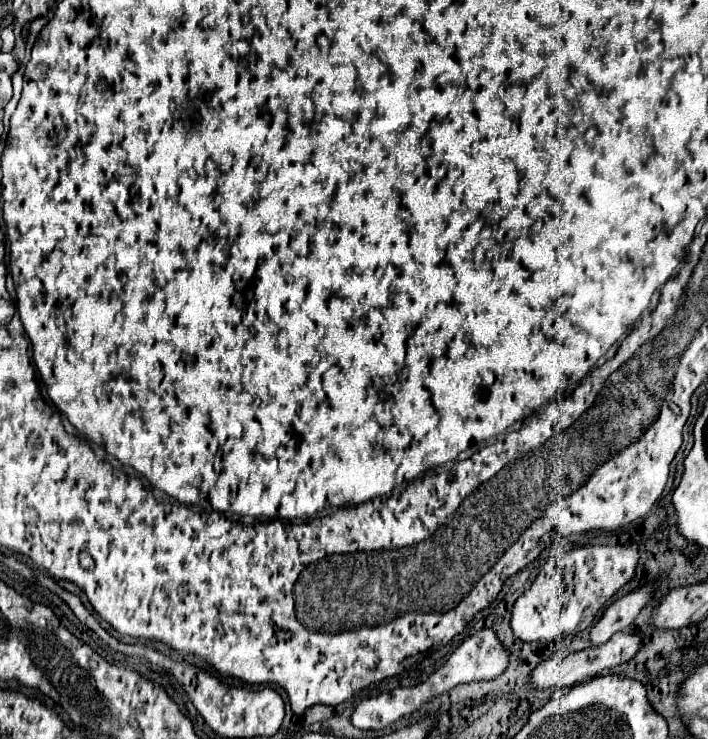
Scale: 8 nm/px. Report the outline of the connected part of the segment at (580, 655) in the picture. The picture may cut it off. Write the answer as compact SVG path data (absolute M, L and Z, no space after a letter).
M620 631L616 633L612 639L608 639L604 645L598 645L598 647L588 647L584 651L578 651L576 655L558 655L558 657L550 657L546 661L542 661L530 675L532 679L532 685L536 689L550 689L550 687L562 687L562 685L576 685L576 683L582 683L586 679L592 679L596 675L600 675L604 669L610 669L610 667L616 667L620 663L626 663L630 661L638 649L642 647L644 643L644 637L640 633L628 633L628 631Z

